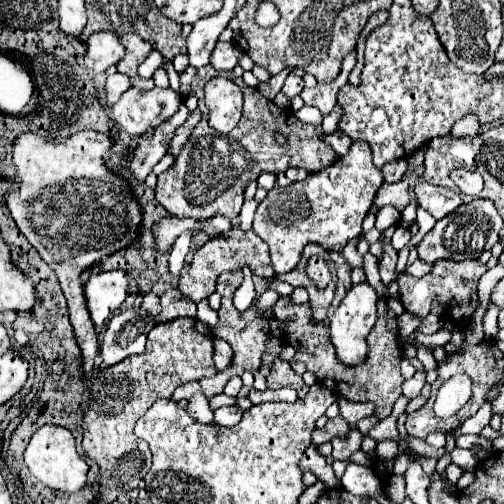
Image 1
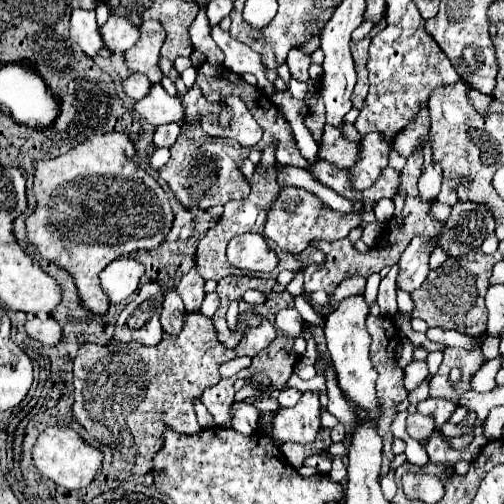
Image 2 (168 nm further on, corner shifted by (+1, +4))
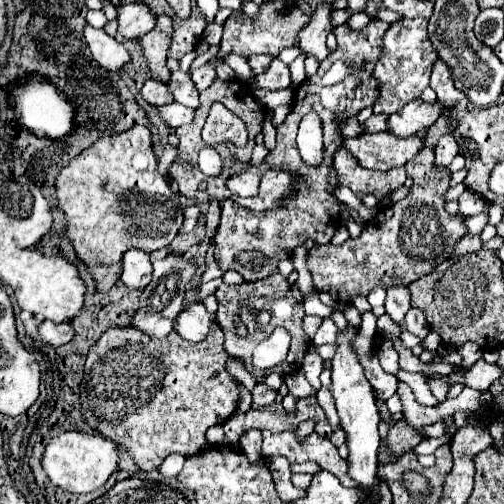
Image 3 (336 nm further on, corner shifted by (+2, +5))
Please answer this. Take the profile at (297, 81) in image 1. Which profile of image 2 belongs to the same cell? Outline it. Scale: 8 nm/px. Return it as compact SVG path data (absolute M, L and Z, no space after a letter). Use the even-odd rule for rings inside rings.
M292 49L288 53L288 67L290 67L290 73L292 73L292 79L296 81L308 81L308 67L310 67L310 57L300 53L298 49Z

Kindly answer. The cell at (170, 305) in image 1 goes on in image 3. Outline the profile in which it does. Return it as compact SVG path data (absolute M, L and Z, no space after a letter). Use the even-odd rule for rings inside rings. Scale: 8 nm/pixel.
M213 246L209 248L209 252L207 252L207 270L205 270L205 274L203 274L203 282L209 282L209 280L213 280L213 278L221 278L225 272L221 270L221 266L217 266L217 262L215 262L215 256L213 256Z

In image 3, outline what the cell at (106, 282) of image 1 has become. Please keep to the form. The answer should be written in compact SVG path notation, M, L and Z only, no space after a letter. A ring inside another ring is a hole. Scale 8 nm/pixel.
M137 248L127 250L123 256L123 272L121 272L123 284L129 288L143 290L151 282L151 276L153 276L153 268L149 262L149 254Z

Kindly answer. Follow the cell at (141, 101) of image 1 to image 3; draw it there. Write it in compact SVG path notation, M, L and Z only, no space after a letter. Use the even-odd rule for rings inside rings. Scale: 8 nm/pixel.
M173 102L173 104L169 104L169 106L161 106L159 112L161 112L163 120L165 120L171 128L179 128L179 126L183 126L183 124L189 124L189 122L193 122L193 118L195 118L195 110L193 110L193 108L187 108L187 106L177 104L177 102Z

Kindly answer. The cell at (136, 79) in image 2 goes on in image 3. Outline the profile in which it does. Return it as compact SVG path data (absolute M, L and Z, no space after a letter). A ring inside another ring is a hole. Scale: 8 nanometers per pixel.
M147 80L143 90L141 90L141 94L149 104L155 104L155 106L163 106L163 104L175 102L173 94L167 90L167 86L163 82L157 82L157 80Z

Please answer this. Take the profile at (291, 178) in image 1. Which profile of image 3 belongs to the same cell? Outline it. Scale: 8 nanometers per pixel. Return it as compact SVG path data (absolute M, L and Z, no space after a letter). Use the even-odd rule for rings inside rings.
M339 148L335 154L335 170L341 186L351 188L353 194L373 194L375 198L383 198L391 190L403 186L407 178L405 168L393 168L389 172L367 170L353 158L353 154L349 154L349 150L343 148Z

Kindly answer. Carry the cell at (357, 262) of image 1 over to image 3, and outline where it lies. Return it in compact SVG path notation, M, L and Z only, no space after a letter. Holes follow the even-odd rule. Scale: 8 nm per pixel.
M421 150L405 164L405 170L407 176L413 178L407 198L379 210L373 220L365 224L359 238L349 238L341 246L315 244L309 250L307 264L313 284L319 292L329 292L335 302L351 302L361 294L367 296L367 292L371 292L375 286L389 288L411 284L451 258L455 244L467 234L465 216L453 216L445 210L445 192L449 188L451 172L447 168L435 168L435 150Z

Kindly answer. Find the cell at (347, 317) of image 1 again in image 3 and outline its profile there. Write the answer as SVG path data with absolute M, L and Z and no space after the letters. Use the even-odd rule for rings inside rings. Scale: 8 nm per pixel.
M349 326L347 330L339 332L337 338L337 354L333 358L331 366L331 392L337 404L337 414L341 418L341 428L347 434L347 446L349 446L349 478L353 478L357 484L361 484L363 490L373 490L375 486L375 472L377 472L377 452L381 446L381 436L377 430L379 424L379 412L375 404L375 392L371 384L367 382L361 364L357 362L355 352L351 350L351 340L357 336L357 330Z

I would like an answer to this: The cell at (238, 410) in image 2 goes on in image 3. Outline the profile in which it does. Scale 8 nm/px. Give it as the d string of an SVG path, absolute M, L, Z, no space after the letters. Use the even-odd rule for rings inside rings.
M247 430L245 436L239 442L243 454L251 460L251 462L259 462L263 458L261 452L261 432L259 430Z

